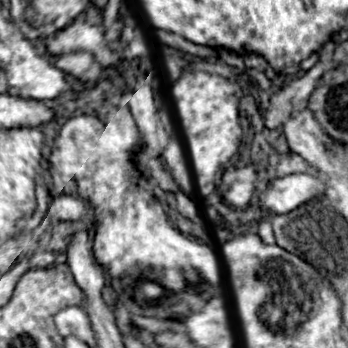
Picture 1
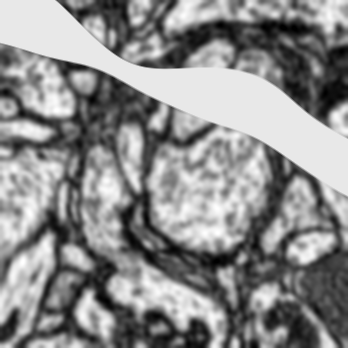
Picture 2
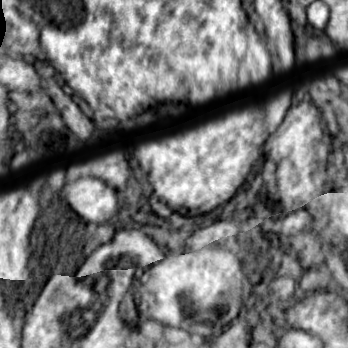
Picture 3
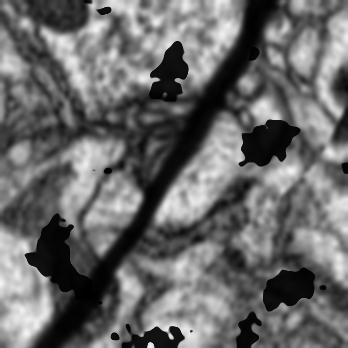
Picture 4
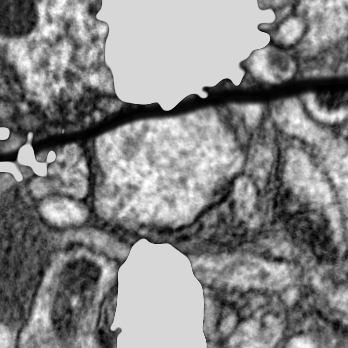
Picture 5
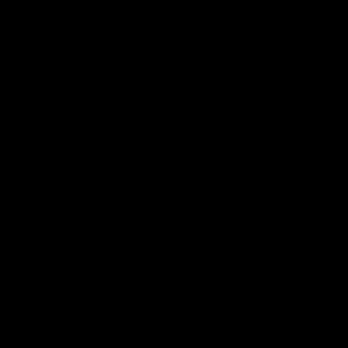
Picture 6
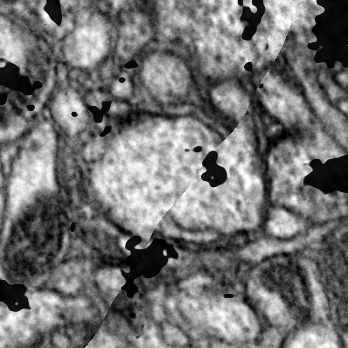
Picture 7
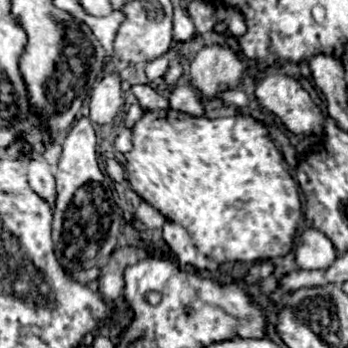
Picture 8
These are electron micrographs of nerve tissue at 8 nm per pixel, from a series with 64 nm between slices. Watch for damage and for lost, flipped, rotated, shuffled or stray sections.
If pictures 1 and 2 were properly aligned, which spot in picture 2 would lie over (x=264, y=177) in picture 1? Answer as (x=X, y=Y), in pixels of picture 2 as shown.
(x=292, y=230)

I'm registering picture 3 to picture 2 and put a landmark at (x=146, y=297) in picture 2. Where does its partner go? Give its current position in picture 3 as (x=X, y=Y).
(x=235, y=269)

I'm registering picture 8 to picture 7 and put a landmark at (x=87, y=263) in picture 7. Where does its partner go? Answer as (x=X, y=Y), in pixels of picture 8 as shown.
(x=132, y=256)

